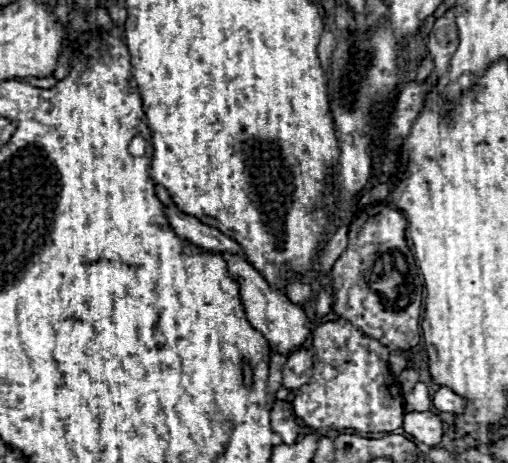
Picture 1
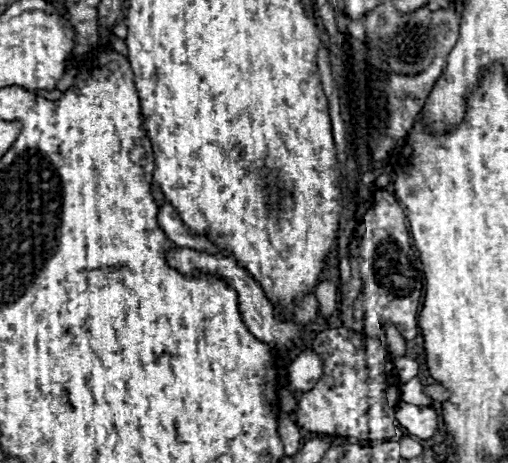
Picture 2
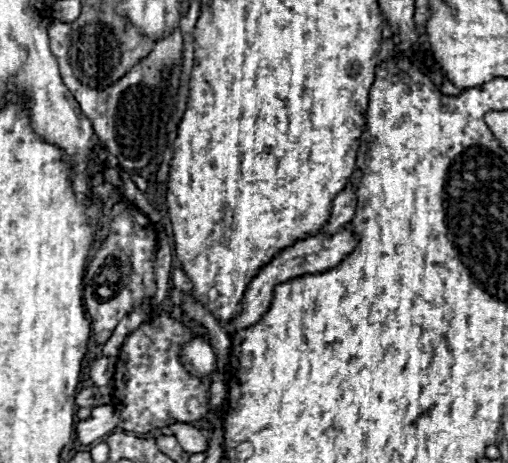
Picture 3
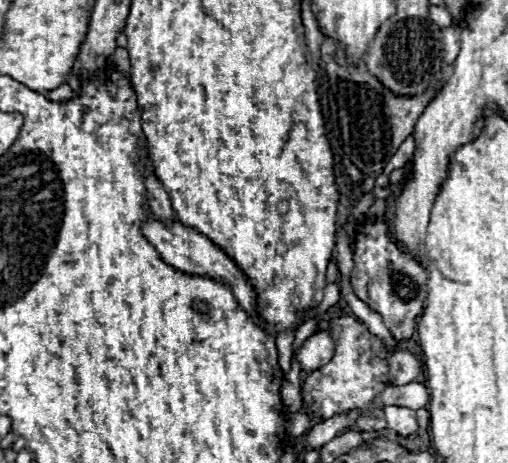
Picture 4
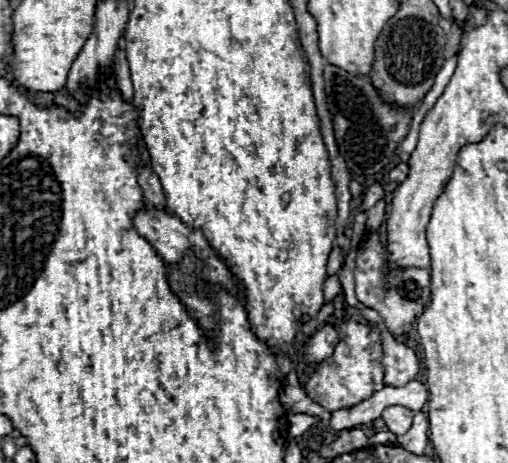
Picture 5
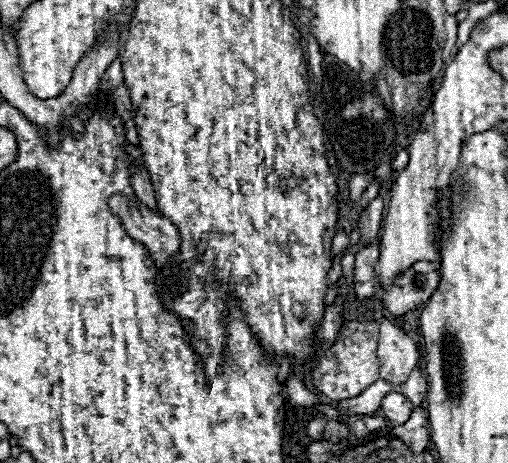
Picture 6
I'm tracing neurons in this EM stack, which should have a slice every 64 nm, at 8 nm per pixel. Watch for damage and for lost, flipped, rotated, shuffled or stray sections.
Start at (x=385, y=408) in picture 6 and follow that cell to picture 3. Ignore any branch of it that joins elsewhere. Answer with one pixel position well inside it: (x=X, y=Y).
(x=103, y=419)

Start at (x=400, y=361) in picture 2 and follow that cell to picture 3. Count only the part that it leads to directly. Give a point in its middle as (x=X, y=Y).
(x=101, y=373)

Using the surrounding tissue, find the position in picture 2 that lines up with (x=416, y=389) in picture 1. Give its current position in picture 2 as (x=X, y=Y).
(x=415, y=381)

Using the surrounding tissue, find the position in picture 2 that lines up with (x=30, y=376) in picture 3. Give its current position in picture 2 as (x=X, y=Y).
(x=476, y=368)

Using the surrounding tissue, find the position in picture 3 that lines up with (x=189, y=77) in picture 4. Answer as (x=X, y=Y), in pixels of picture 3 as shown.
(x=318, y=77)

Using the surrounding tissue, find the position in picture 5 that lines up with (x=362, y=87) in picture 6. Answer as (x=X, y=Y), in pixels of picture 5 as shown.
(x=361, y=96)

